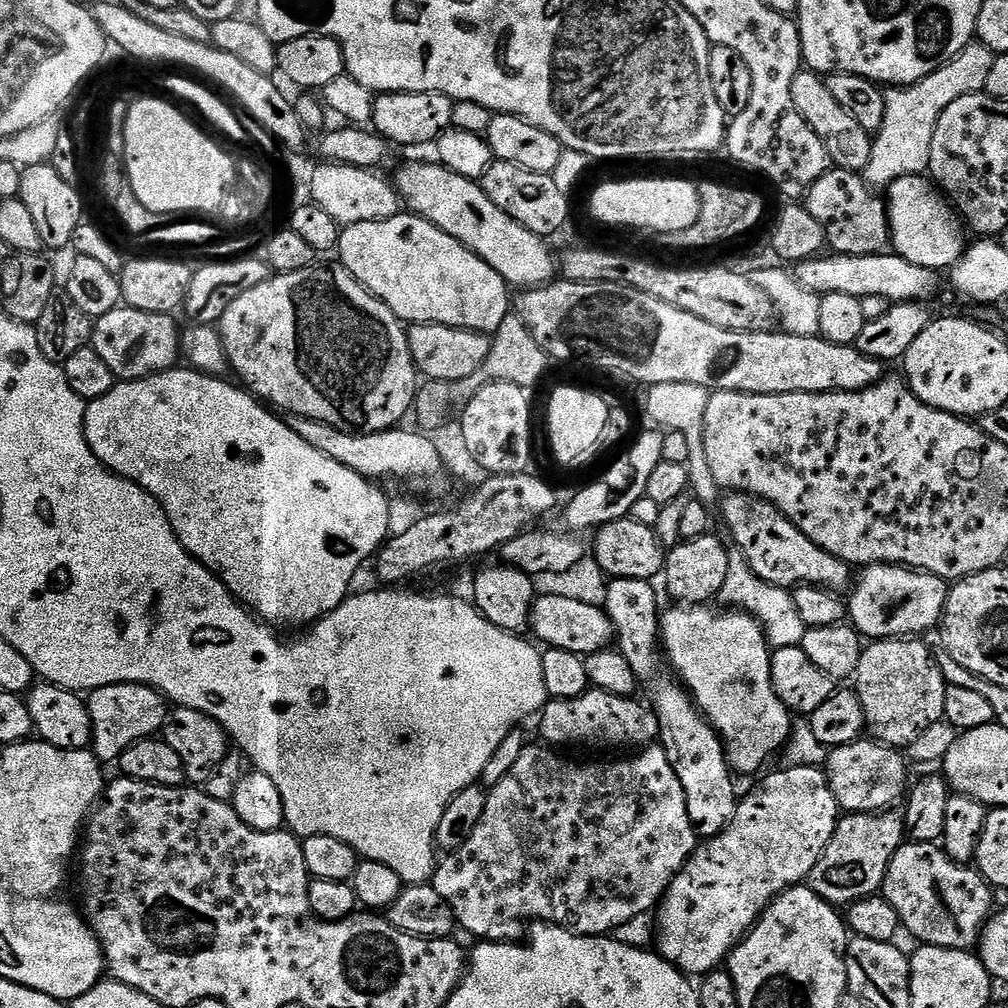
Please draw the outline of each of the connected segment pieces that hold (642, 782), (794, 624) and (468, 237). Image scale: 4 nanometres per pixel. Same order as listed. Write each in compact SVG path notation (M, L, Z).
M529 743L518 754L518 762L514 762L510 774L502 778L502 782L491 785L488 792L486 810L482 810L482 818L478 826L474 826L474 834L466 838L464 845L457 852L449 852L437 863L430 881L432 888L446 898L450 910L454 910L456 923L465 928L480 942L520 942L525 939L526 925L529 922L556 924L566 928L578 936L608 936L615 933L618 926L630 922L643 912L651 913L664 899L668 891L668 883L684 869L684 863L698 847L698 829L690 822L690 814L686 810L686 790L682 790L682 782L678 782L678 774L674 774L674 766L670 766L670 758L666 758L664 749L659 746L648 746L637 751L629 760L608 760L605 764L579 764L578 761L563 760L557 749L543 743Z
M732 550L728 554L728 569L726 570L726 582L722 582L722 590L719 599L725 600L727 607L739 610L753 616L764 630L764 637L773 649L798 648L803 645L805 626L802 617L792 601L792 592L786 588L776 588L770 582L762 582L754 570L746 562L741 552Z
M439 162L404 164L396 172L394 187L409 213L429 220L438 230L450 234L478 258L498 270L506 283L516 290L538 288L550 284L558 276L558 260L547 248L545 237L535 236L526 226L514 222L510 214L498 210L475 180L462 178Z

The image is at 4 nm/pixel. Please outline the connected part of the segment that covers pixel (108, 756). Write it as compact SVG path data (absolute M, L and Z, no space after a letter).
M107 684L101 688L93 688L86 703L90 710L90 722L92 723L90 751L104 766L115 765L120 755L132 744L137 744L140 740L151 740L157 734L163 733L170 711L169 701L163 694L154 688L147 688L144 684Z

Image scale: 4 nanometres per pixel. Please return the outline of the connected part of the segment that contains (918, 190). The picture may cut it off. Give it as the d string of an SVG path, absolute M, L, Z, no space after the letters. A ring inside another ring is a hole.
M927 175L898 178L898 182L886 189L886 203L890 244L895 255L906 258L906 262L914 262L914 266L937 270L951 270L964 257L965 225Z

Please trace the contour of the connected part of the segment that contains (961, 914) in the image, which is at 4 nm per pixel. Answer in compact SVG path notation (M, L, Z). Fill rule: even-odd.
M905 842L894 854L886 870L882 894L894 910L898 910L901 929L909 932L921 945L929 944L939 948L963 948L972 950L977 947L984 925L994 912L994 889L975 867L959 864L944 853L939 843L917 844Z

